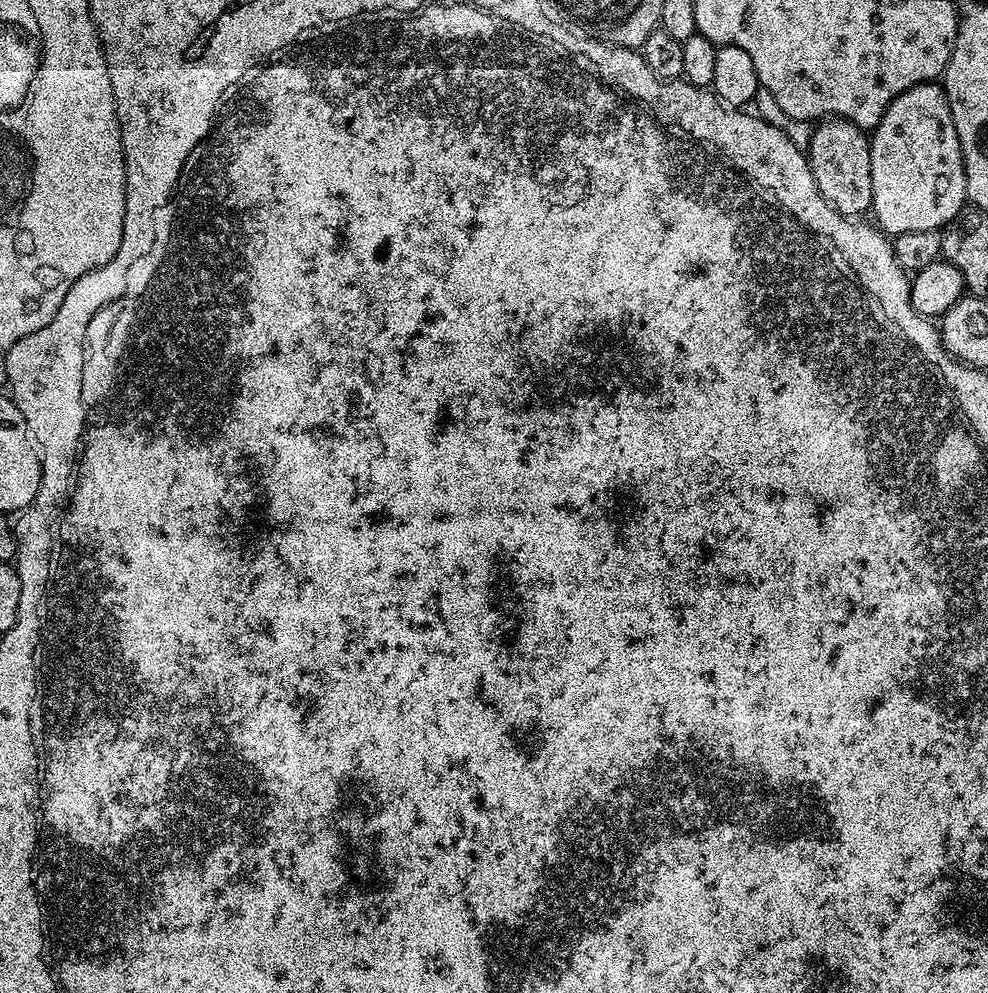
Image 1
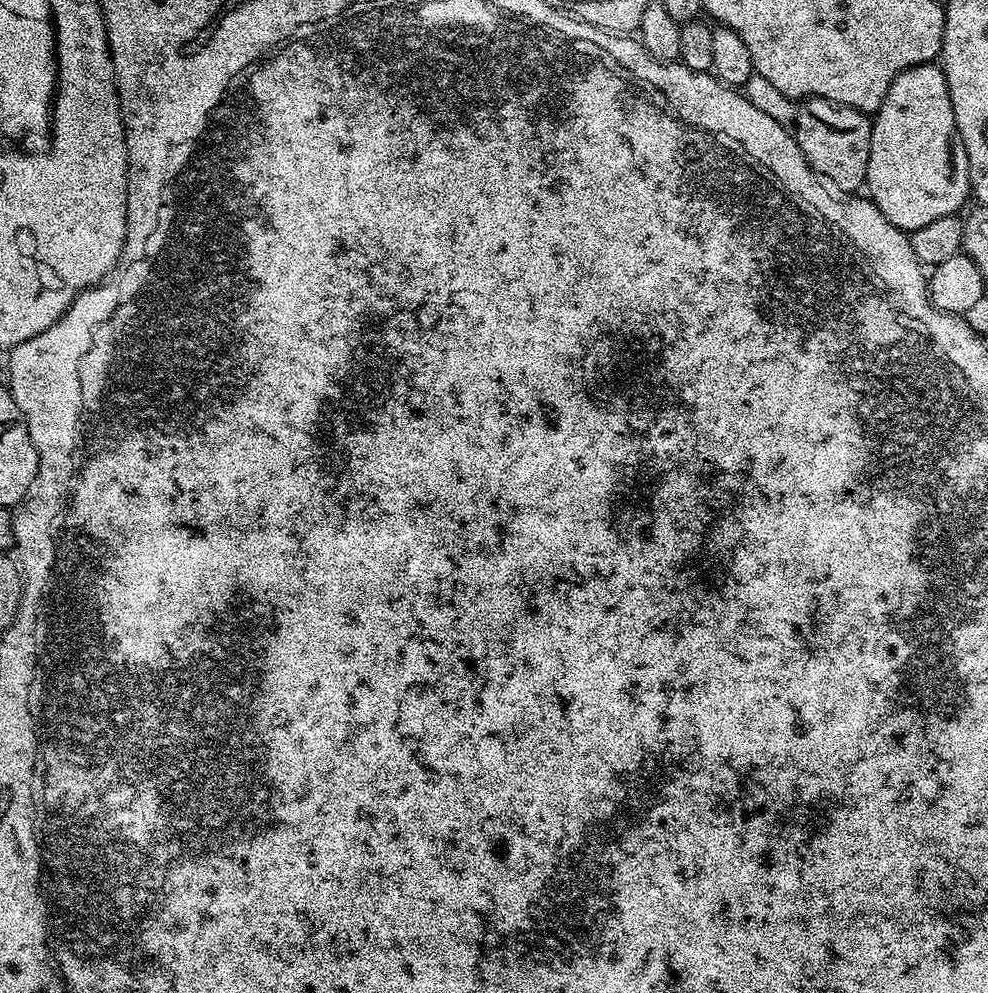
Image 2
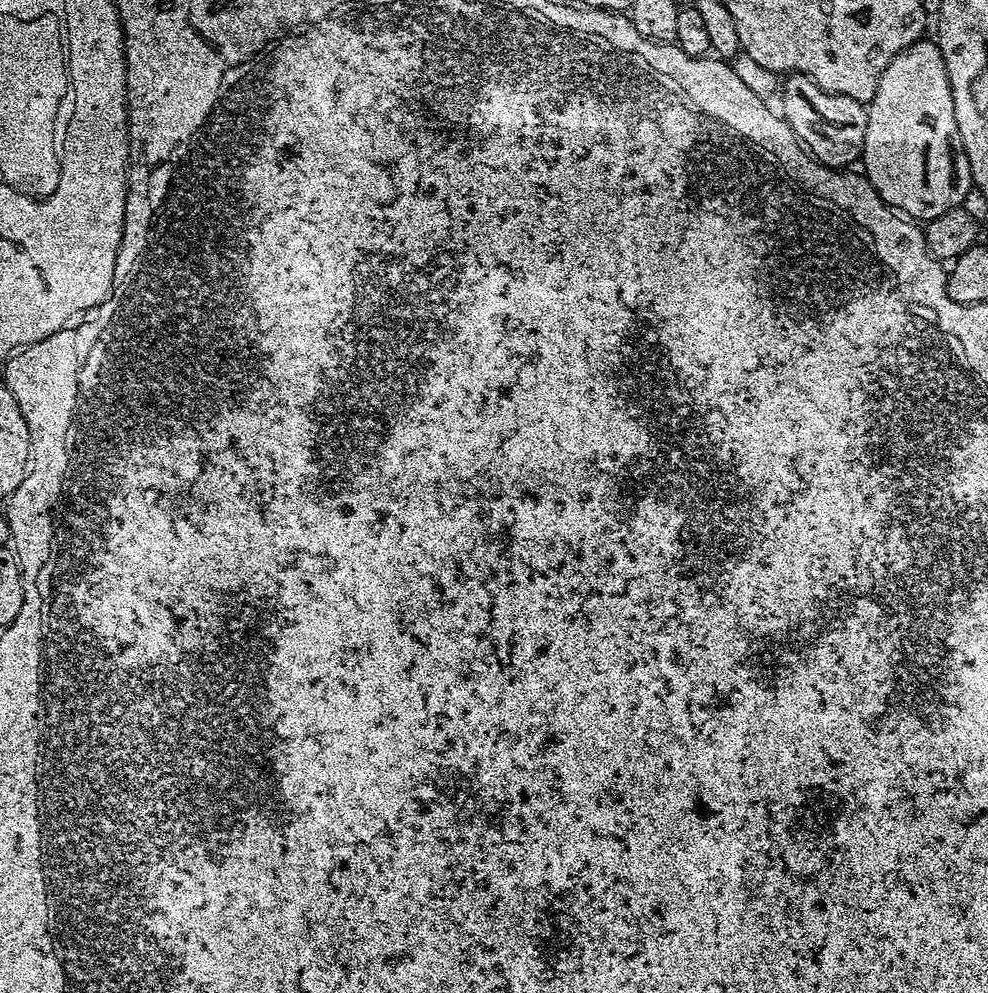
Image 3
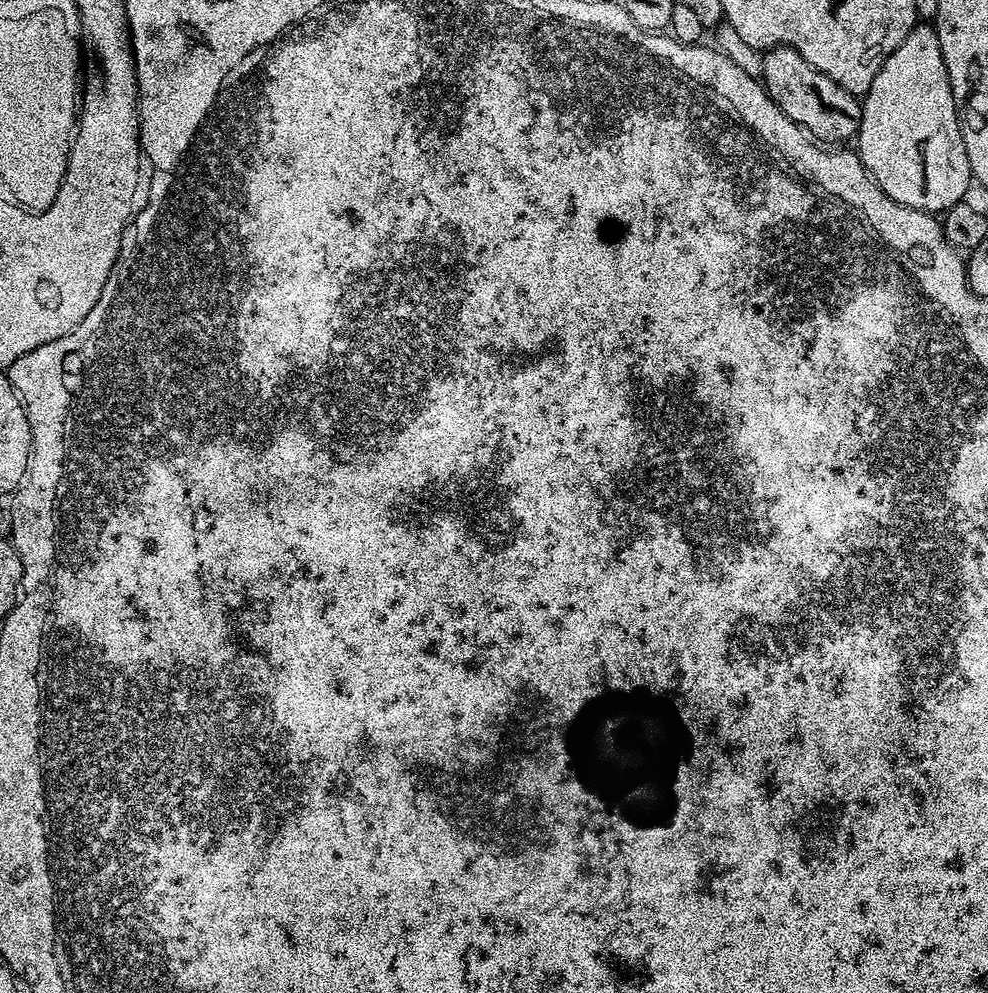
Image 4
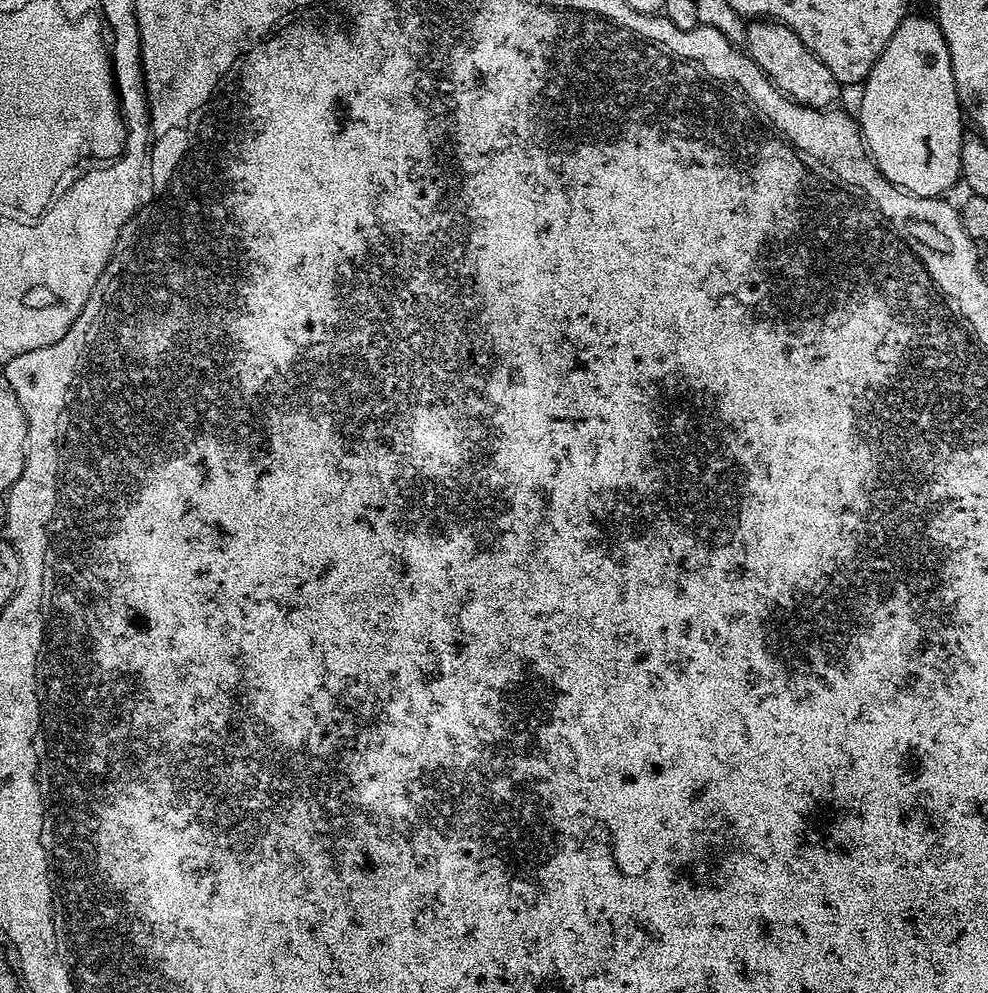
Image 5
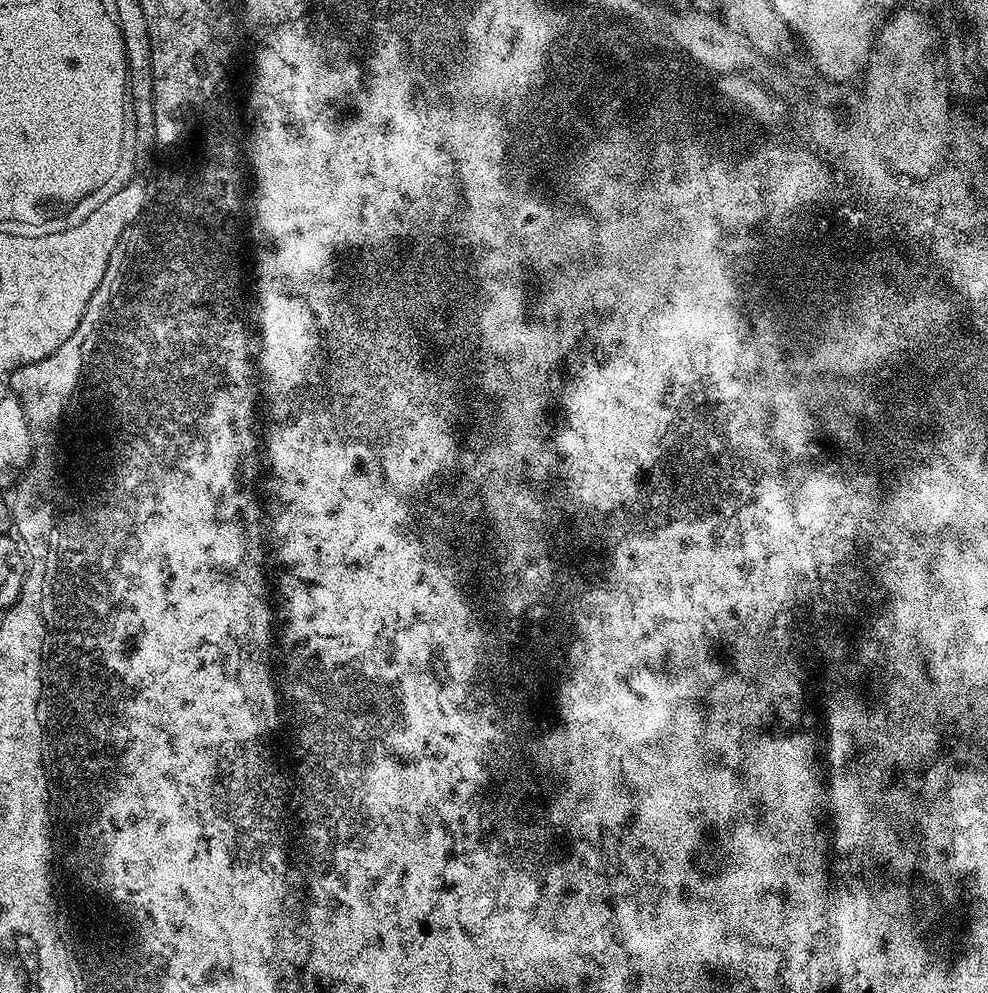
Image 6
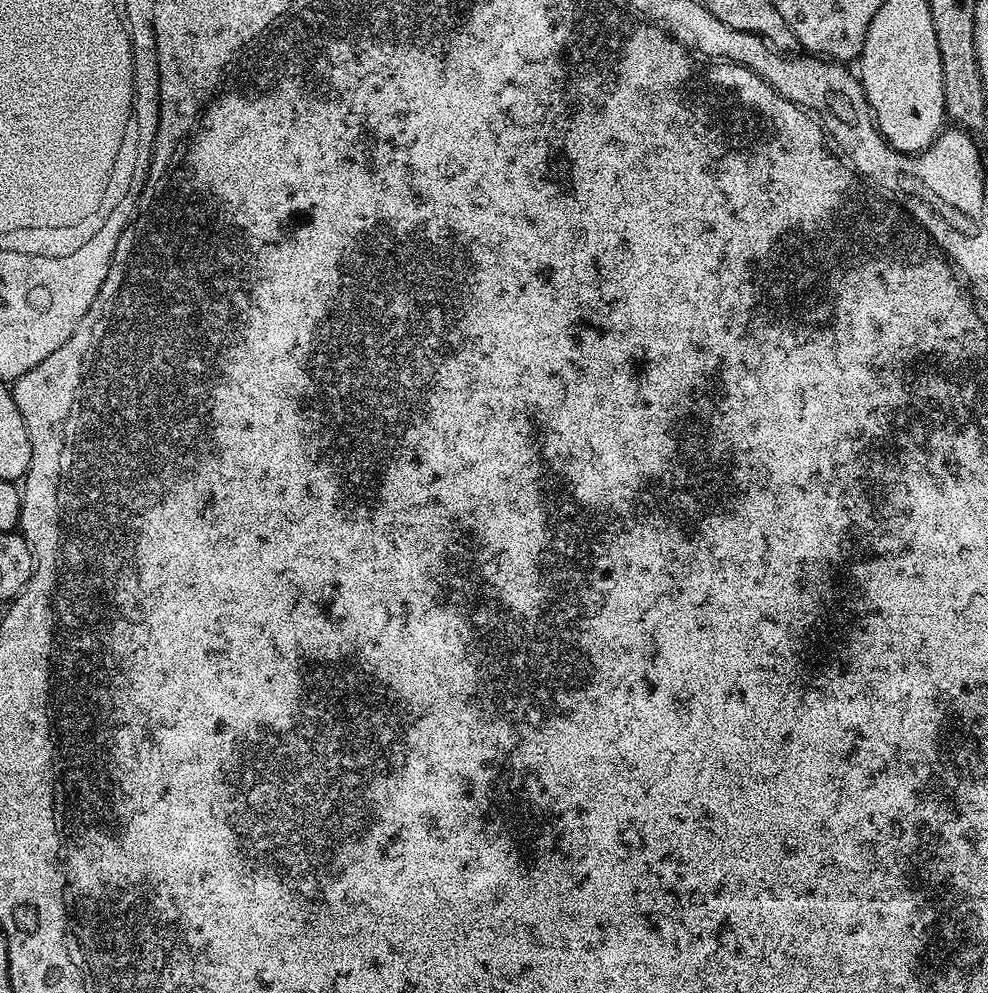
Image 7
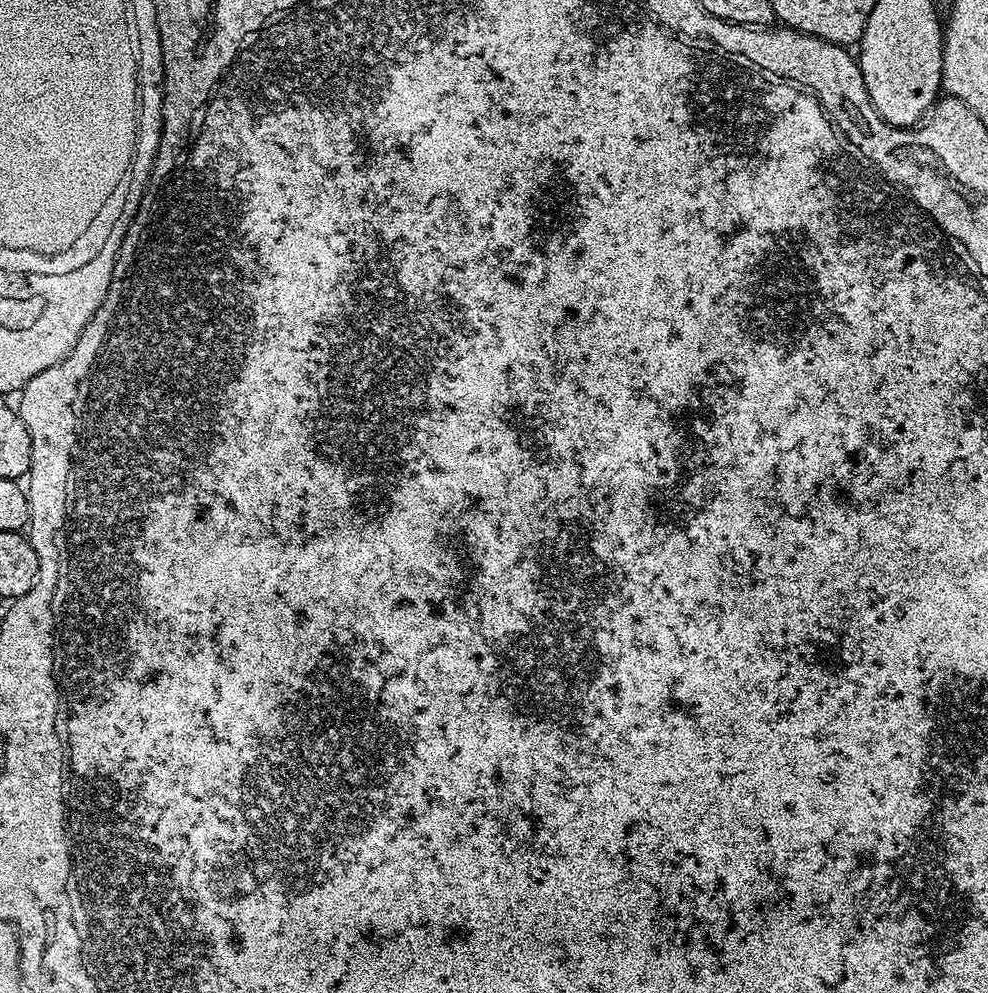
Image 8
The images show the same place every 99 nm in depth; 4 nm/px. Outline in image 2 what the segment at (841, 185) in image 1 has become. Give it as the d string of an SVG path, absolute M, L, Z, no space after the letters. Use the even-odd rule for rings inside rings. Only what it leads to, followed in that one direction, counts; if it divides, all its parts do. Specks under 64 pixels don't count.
M810 96L799 101L794 121L794 135L806 162L817 176L823 178L837 193L856 194L865 187L868 179L868 163L870 162L870 138L872 137L872 120L869 113L859 112L845 104L836 104L826 98Z

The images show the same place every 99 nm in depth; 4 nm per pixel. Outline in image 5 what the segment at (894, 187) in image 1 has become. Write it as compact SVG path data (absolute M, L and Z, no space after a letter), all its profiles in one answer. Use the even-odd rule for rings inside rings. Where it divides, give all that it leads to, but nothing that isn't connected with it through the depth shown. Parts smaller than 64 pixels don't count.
M909 14L904 17L903 22L898 26L898 30L894 30L894 38L890 38L890 42L886 42L886 50L882 50L882 54L874 62L874 66L870 70L868 79L863 81L862 89L864 93L860 96L860 116L858 115L858 123L860 125L860 135L864 137L865 145L868 149L868 155L872 157L872 161L876 163L876 168L883 174L894 187L902 189L903 192L909 192L915 196L938 196L943 197L944 192L948 192L955 186L956 180L961 179L960 175L960 151L966 139L966 120L962 115L960 99L958 98L958 90L954 86L954 70L950 66L950 54L946 46L946 38L942 34L939 24L931 15L915 16Z

